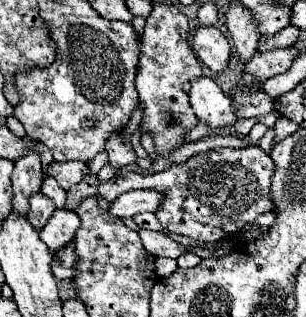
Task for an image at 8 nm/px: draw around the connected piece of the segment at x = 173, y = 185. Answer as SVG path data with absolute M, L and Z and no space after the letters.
M247 147L247 149L215 149L209 153L193 155L189 161L181 165L171 165L167 171L153 173L153 175L139 175L139 173L123 173L109 181L99 183L99 195L107 201L117 199L121 193L131 189L157 189L161 191L163 203L161 209L155 213L159 223L165 231L187 235L197 241L219 241L219 229L225 233L239 233L245 225L252 223L261 213L271 209L269 201L269 185L273 175L273 159L261 147Z

